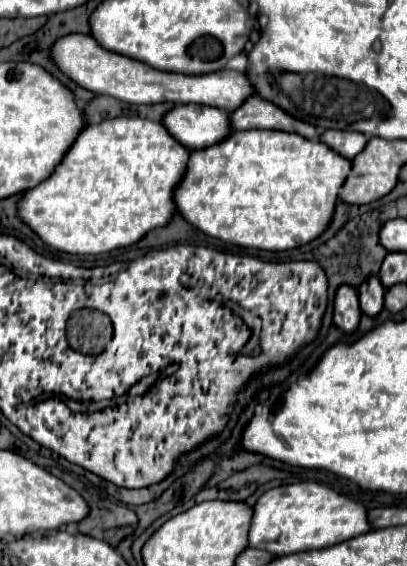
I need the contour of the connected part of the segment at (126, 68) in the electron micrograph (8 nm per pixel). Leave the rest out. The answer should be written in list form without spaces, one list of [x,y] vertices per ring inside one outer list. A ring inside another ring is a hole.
[[[75,33],[59,39],[53,45],[53,59],[59,65],[59,69],[81,87],[97,95],[111,95],[127,103],[165,103],[165,101],[175,105],[197,103],[217,107],[229,113],[233,111],[233,107],[239,107],[243,99],[253,95],[253,87],[249,87],[249,77],[245,74],[248,67],[245,53],[230,59],[223,71],[205,75],[181,75],[157,71],[153,67],[145,67],[145,63],[133,63],[133,59],[125,59],[125,55],[113,55],[113,51],[105,51],[91,35]]]

